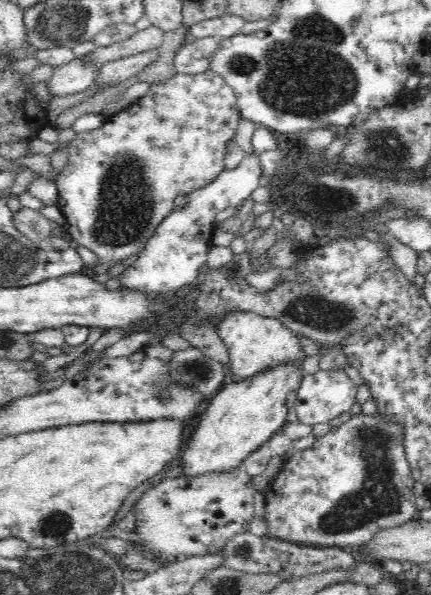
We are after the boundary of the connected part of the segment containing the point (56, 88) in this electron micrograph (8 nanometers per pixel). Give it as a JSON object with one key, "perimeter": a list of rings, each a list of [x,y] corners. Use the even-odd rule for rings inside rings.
{"perimeter":[[[76,57],[72,62],[54,68],[47,82],[48,90],[52,96],[82,92],[96,82],[98,68],[99,64],[91,64]]]}

